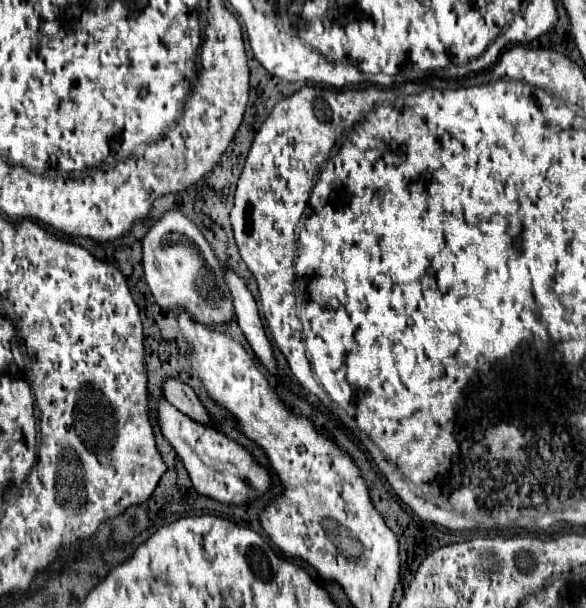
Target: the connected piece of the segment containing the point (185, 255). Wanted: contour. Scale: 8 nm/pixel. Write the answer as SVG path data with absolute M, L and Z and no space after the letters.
M168 212L144 238L144 274L146 282L164 312L186 310L196 322L226 326L236 322L234 302L224 282L224 268L202 232L180 212Z

